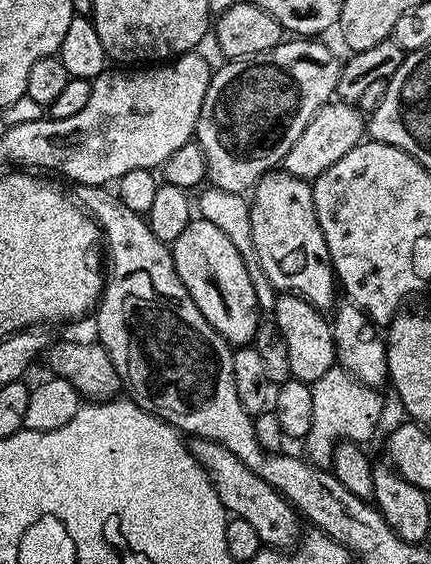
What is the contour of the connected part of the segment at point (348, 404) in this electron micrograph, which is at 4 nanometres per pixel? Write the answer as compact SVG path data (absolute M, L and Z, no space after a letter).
M340 365L331 369L311 384L312 392L312 424L304 441L306 457L314 465L325 468L332 463L333 450L339 441L353 441L362 444L374 434L381 414L383 400L374 387L364 385L350 376Z

